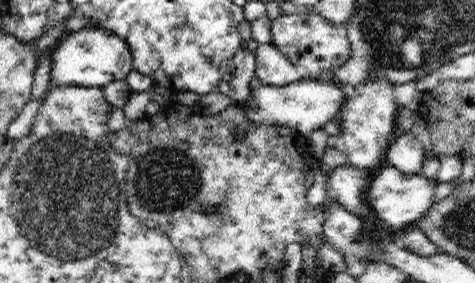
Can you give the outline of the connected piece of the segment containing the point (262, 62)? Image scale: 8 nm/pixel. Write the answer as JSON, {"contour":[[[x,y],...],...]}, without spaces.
{"contour":[[[258,44],[255,57],[257,58],[257,78],[262,84],[286,86],[299,81],[296,65],[286,59],[276,47],[269,44]]]}

